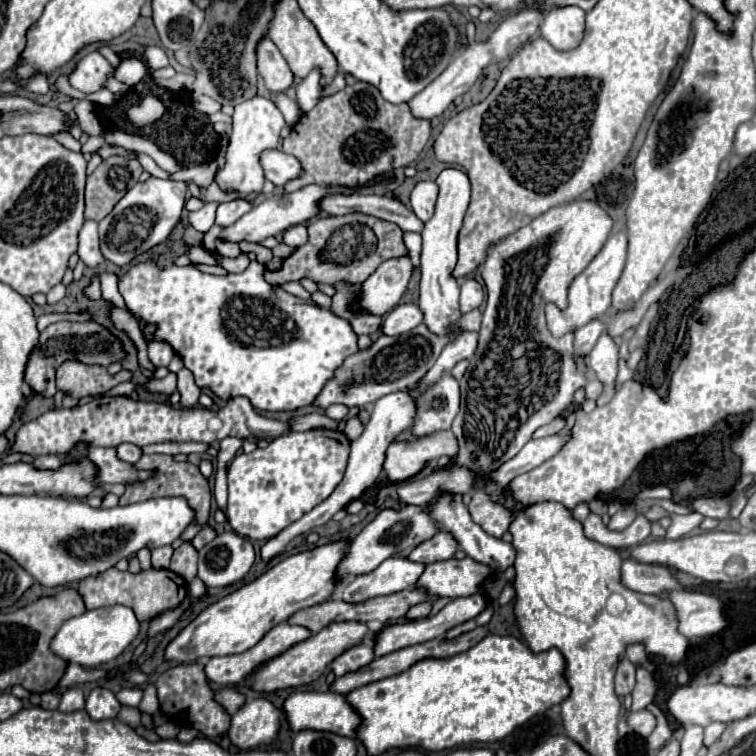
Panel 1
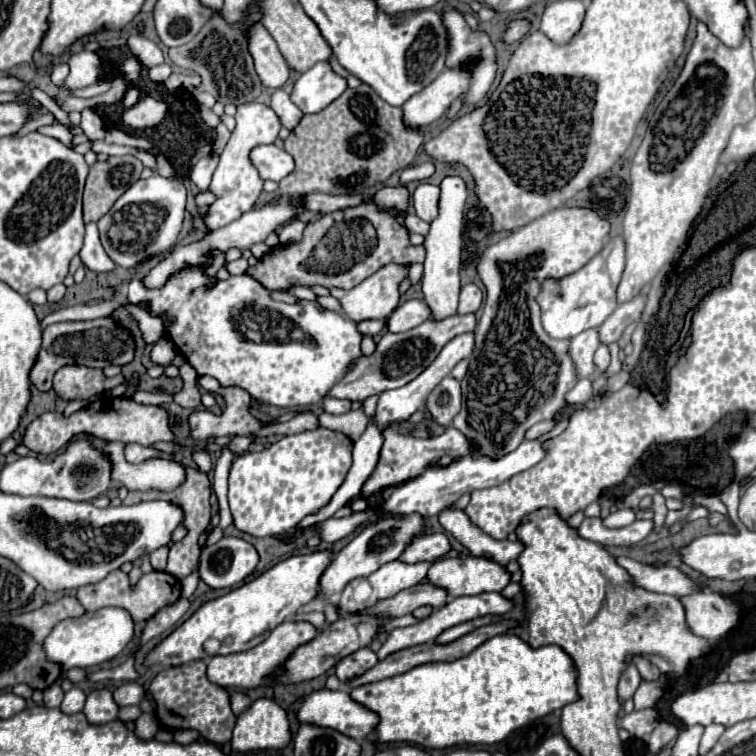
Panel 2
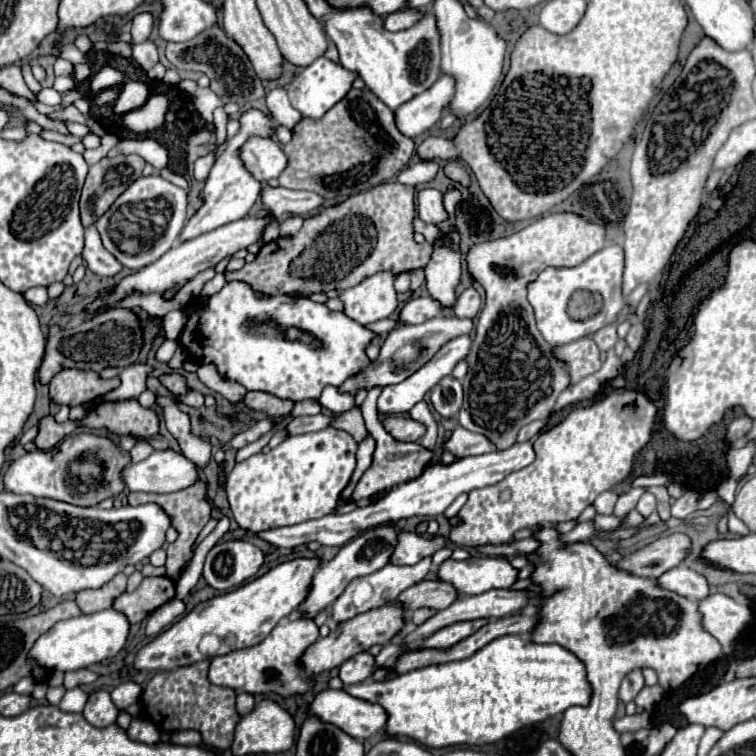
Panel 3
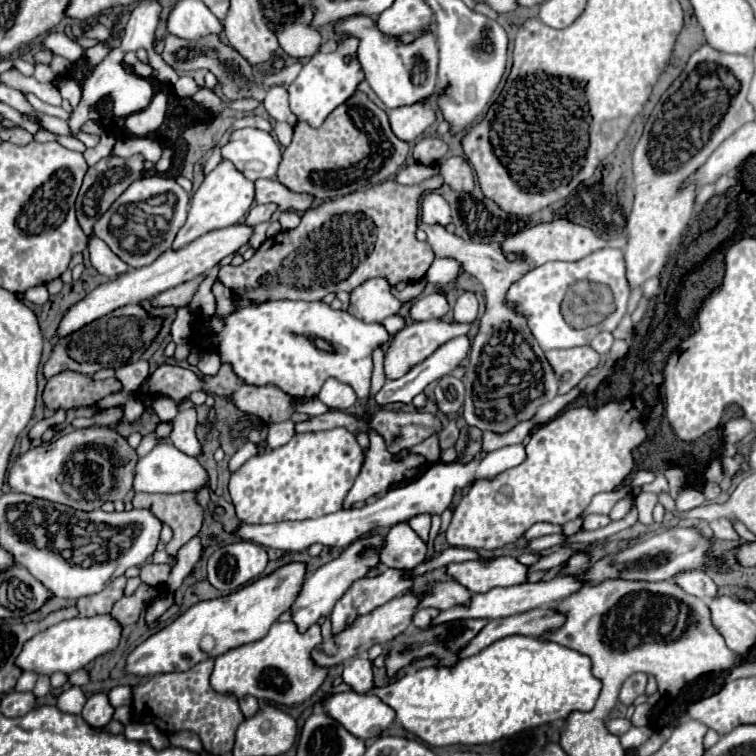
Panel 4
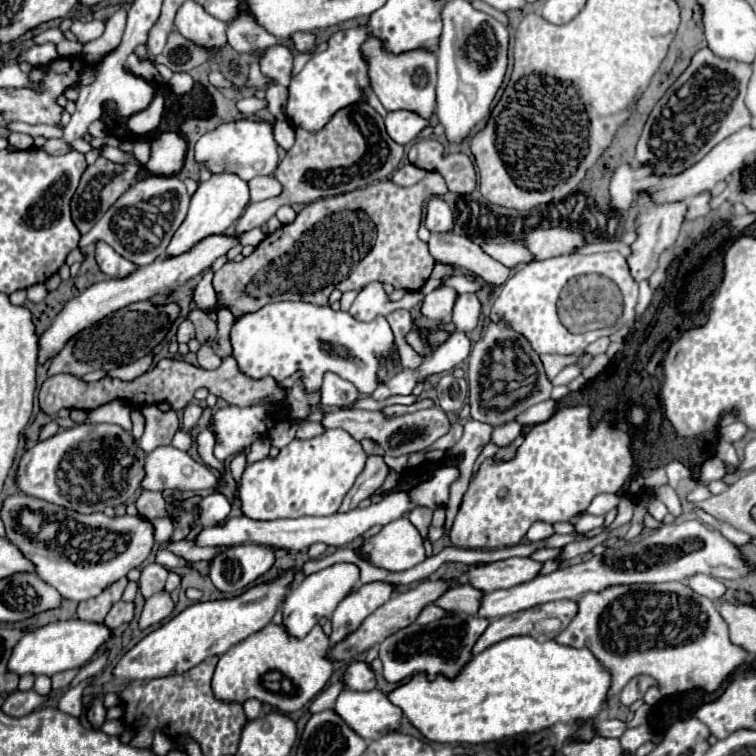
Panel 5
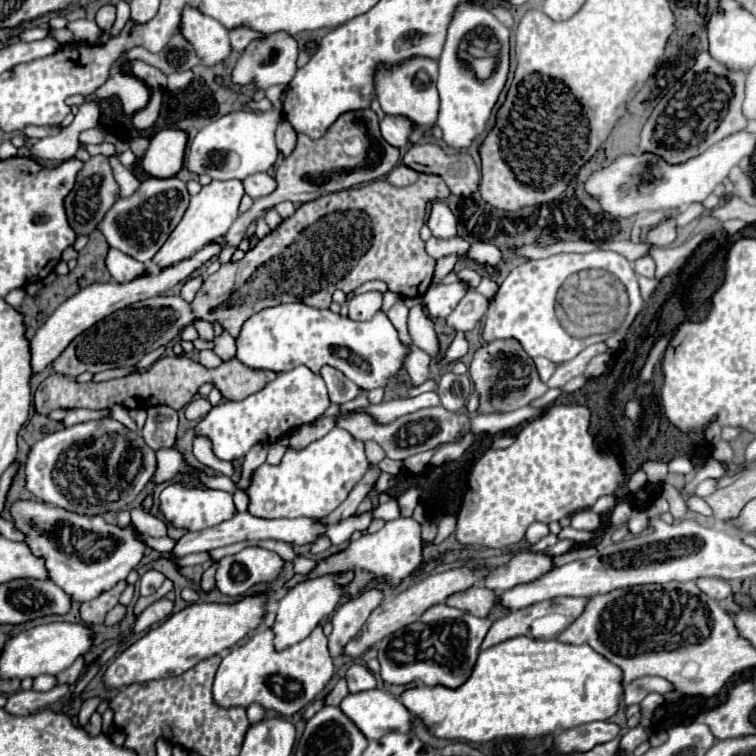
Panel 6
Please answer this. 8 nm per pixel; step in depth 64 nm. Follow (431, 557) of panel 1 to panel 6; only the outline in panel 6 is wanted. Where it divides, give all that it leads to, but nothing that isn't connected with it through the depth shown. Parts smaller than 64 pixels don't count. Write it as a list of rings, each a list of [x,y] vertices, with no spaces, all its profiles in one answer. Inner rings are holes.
[[[396,518],[392,522],[386,522],[382,530],[378,530],[376,534],[364,534],[360,540],[354,540],[346,550],[332,554],[328,560],[322,560],[318,564],[318,568],[310,574],[310,576],[300,576],[296,574],[286,586],[296,586],[298,582],[312,578],[312,576],[320,576],[326,572],[340,572],[340,570],[354,570],[356,578],[354,582],[350,582],[350,586],[344,588],[344,594],[356,596],[360,590],[364,590],[370,580],[374,576],[386,576],[390,586],[400,584],[418,564],[422,562],[422,538],[420,538],[420,524],[412,518]]]

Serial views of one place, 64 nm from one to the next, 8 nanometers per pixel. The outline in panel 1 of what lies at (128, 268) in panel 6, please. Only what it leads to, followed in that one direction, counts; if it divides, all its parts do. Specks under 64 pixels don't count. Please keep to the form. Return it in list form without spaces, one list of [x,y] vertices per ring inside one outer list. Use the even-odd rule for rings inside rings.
[[[96,220],[84,222],[78,236],[78,256],[90,268],[96,268],[98,264],[104,262],[104,256],[100,254],[100,248],[98,248],[98,222]]]

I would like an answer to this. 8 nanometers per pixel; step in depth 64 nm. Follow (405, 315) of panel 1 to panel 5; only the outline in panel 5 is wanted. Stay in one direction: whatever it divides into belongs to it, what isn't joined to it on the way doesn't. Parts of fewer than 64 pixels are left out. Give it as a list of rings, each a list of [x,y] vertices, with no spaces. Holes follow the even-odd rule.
[[[450,286],[432,290],[424,298],[424,302],[420,306],[420,314],[424,318],[430,318],[430,320],[448,320],[450,314],[452,314],[454,298],[456,298],[456,290],[450,288]]]

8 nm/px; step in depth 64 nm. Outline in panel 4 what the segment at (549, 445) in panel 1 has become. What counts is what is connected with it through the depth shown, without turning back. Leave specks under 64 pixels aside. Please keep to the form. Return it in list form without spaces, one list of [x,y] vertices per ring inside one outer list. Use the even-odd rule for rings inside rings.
[[[516,444],[516,446],[504,446],[486,456],[476,456],[470,462],[452,462],[452,464],[436,462],[426,470],[426,474],[422,474],[414,482],[406,486],[390,488],[386,494],[382,494],[372,504],[366,504],[362,508],[338,510],[336,514],[328,514],[324,518],[310,518],[304,522],[278,522],[278,524],[264,524],[264,526],[240,524],[236,536],[242,540],[252,540],[262,546],[280,548],[280,550],[306,550],[314,542],[320,542],[324,546],[346,548],[348,544],[352,544],[354,540],[358,540],[360,536],[372,530],[386,530],[418,514],[442,514],[452,504],[456,488],[464,490],[478,480],[494,480],[498,474],[514,466],[520,466],[524,460],[526,460],[526,448],[524,444]]]

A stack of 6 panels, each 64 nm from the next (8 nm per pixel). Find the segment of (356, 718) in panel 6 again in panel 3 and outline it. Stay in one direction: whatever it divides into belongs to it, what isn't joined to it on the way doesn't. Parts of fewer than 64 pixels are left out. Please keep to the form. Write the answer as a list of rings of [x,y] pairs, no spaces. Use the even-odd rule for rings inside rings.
[[[322,690],[308,706],[308,714],[334,724],[356,740],[366,740],[386,724],[384,708],[352,698],[344,690]]]

